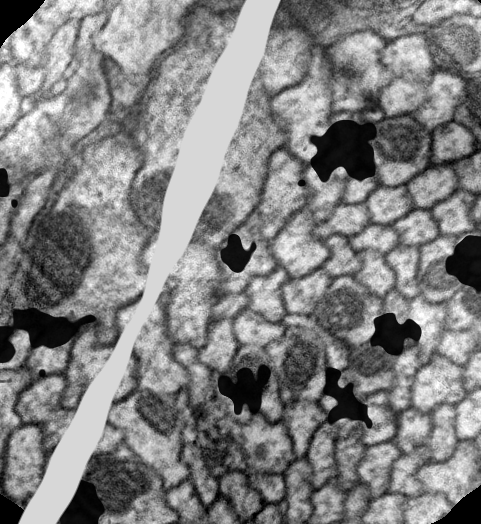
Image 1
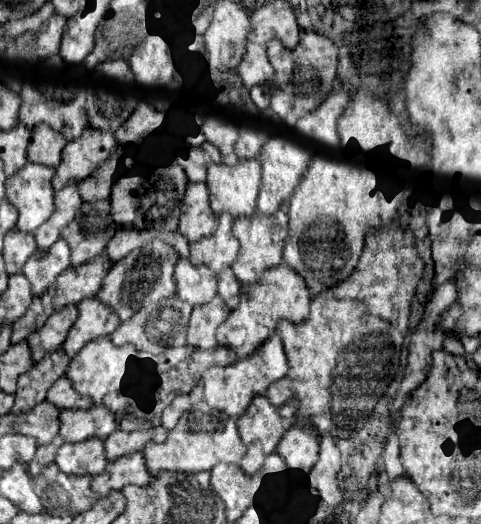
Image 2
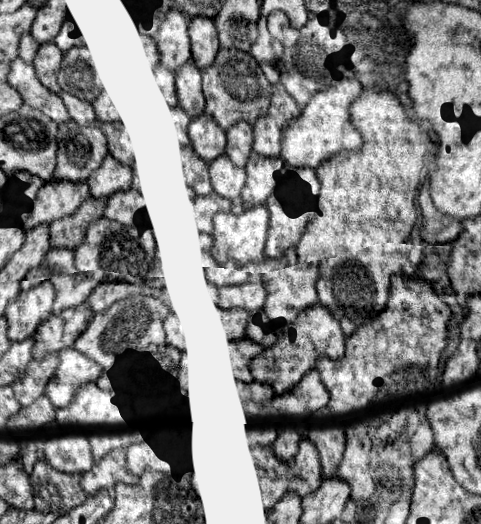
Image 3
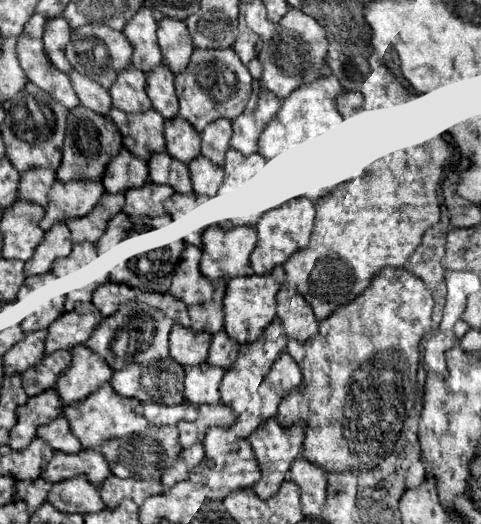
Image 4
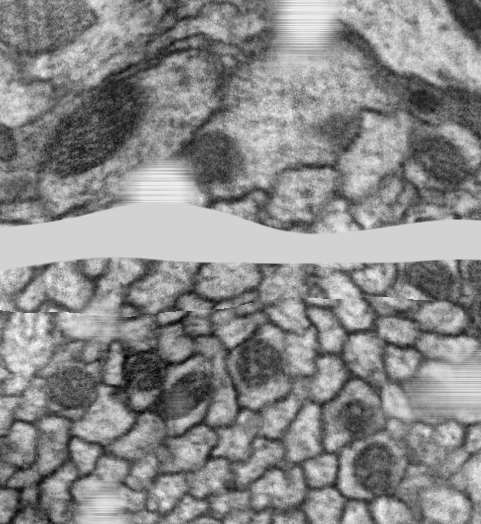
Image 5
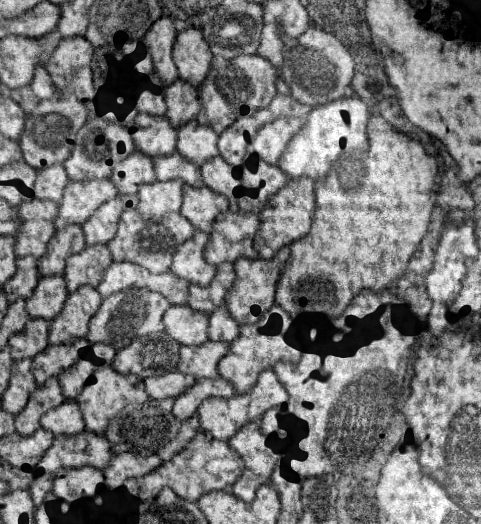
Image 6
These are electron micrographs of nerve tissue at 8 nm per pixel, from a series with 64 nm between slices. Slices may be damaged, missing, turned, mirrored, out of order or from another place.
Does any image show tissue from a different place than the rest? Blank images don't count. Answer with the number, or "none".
none

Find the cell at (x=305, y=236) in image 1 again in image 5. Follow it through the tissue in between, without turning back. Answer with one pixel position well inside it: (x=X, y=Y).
(x=282, y=283)

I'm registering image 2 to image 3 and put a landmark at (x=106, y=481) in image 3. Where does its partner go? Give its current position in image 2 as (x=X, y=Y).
(x=119, y=487)

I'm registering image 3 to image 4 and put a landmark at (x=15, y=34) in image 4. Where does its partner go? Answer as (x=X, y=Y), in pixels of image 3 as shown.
(x=6, y=63)

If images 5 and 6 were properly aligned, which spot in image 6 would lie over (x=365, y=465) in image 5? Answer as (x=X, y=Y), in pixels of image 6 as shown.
(x=53, y=136)

